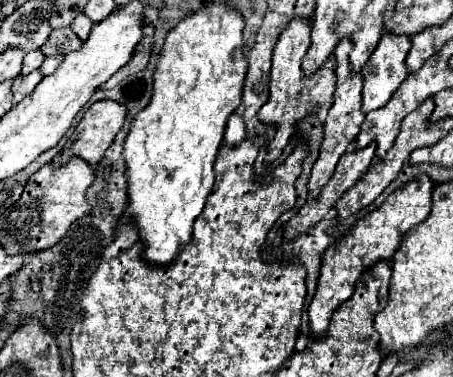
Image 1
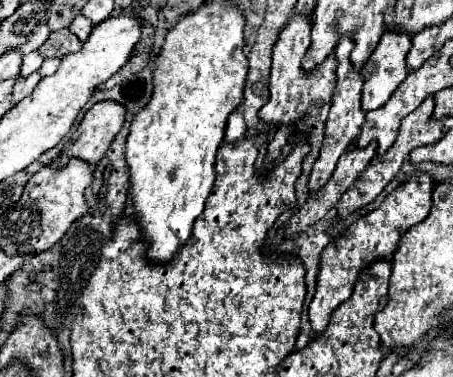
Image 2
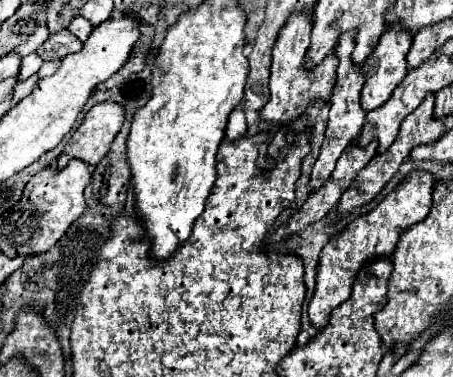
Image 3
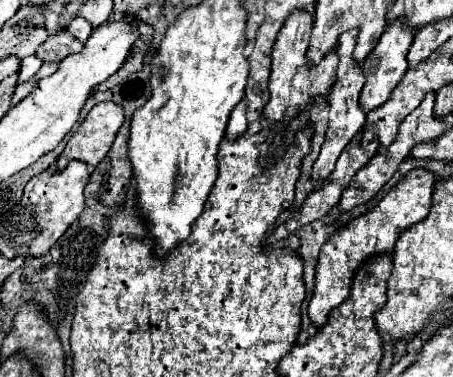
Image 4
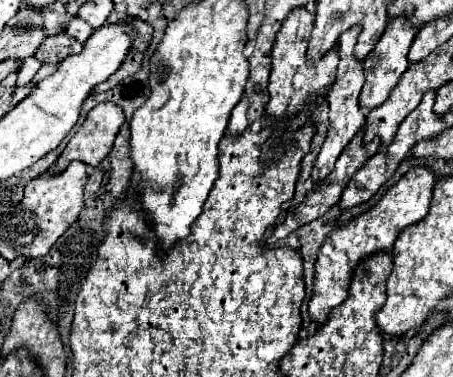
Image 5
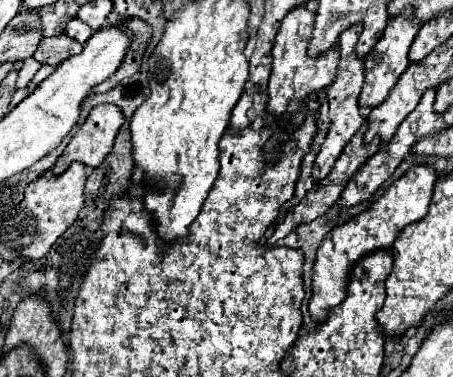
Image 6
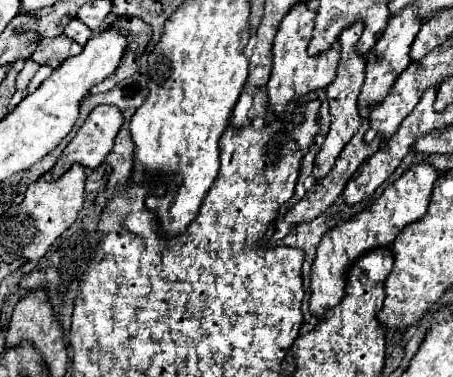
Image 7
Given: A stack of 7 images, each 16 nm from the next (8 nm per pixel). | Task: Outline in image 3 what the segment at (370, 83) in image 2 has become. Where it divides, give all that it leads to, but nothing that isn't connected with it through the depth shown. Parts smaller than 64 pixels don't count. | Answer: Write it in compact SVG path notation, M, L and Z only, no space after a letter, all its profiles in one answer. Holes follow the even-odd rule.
M384 32L372 56L362 64L366 78L362 88L362 110L370 112L386 104L396 86L408 74L406 54L410 50L412 36L400 36L400 32Z

